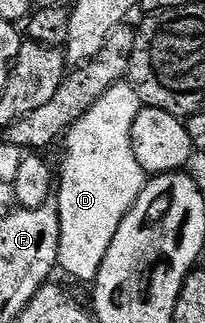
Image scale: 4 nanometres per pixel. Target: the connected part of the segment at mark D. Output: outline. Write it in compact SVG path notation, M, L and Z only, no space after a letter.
M120 83L109 87L74 127L75 165L65 166L63 174L58 174L57 204L61 223L58 268L75 281L95 282L117 227L146 185L147 174L133 155L131 138L133 123L144 107L135 88Z

